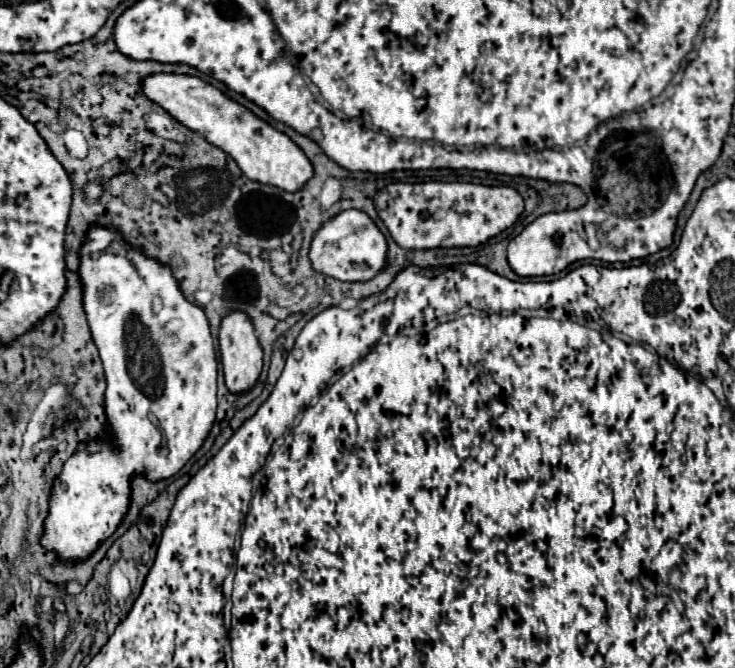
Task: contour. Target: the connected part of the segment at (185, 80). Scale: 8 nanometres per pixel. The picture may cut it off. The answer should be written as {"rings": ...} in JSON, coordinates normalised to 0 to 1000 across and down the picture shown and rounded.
{"rings":[[[210,111],[196,120],[196,138],[245,186],[272,198],[286,216],[313,231],[340,269],[373,275],[389,287],[403,287],[411,275],[416,275],[416,269],[422,269],[422,240],[416,240],[416,231],[389,201],[373,195],[365,183],[354,180],[340,165],[272,117],[248,111]]]}

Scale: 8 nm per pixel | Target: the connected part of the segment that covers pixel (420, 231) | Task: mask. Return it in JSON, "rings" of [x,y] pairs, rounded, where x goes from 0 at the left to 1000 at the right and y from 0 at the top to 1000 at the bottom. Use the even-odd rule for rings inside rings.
{"rings":[[[577,272],[528,275],[514,293],[517,329],[531,344],[539,365],[566,371],[620,371],[650,368],[694,341],[713,314],[710,293],[691,278],[660,278],[637,272]]]}

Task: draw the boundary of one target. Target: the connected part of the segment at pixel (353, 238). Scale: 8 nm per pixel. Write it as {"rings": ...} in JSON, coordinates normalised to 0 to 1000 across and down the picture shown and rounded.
{"rings":[[[482,311],[465,314],[430,344],[419,386],[424,401],[441,413],[452,413],[465,422],[498,422],[525,395],[525,356],[498,317]]]}

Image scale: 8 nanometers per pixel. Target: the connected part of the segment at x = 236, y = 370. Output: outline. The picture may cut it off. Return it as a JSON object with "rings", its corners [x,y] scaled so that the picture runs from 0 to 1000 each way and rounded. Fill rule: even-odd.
{"rings":[[[316,467],[302,479],[297,512],[299,512],[299,536],[310,584],[316,590],[337,587],[351,572],[351,563],[356,557],[356,521],[351,515],[346,488],[340,485],[340,479],[335,479],[335,473],[329,473],[329,467]]]}

